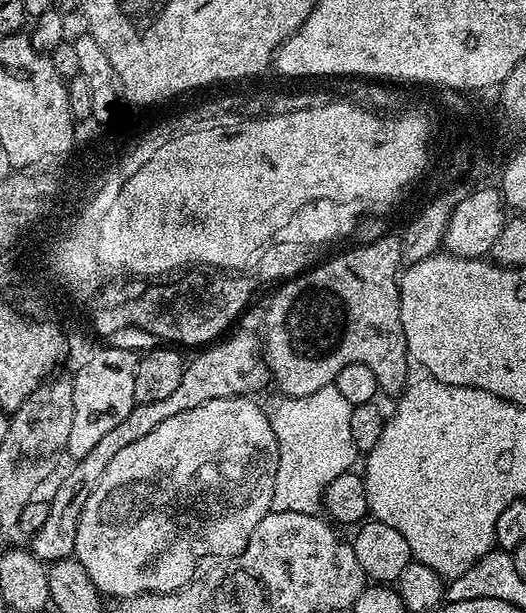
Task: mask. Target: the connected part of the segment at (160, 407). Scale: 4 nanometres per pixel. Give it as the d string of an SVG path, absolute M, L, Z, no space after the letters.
M240 330L237 334L231 334L229 333L227 337L217 341L215 344L201 349L197 353L200 355L193 362L191 359L185 365L182 372L182 381L178 383L178 388L171 396L166 396L163 400L154 400L153 402L137 402L136 407L130 412L130 416L126 416L126 420L122 420L122 424L118 424L118 428L114 428L106 436L102 436L102 440L98 440L98 444L90 450L87 456L79 459L73 465L76 467L57 484L56 491L53 492L52 498L50 497L46 524L42 524L42 528L38 528L38 532L31 535L30 549L33 556L47 564L54 560L62 560L75 555L76 541L78 540L78 520L82 520L86 500L90 500L90 492L94 492L94 488L98 488L98 480L102 480L102 472L106 472L106 464L110 464L110 460L114 460L114 456L118 452L122 452L122 448L126 448L126 444L134 444L134 440L142 440L142 436L154 432L154 428L158 428L158 424L162 424L162 420L170 420L170 416L178 416L178 412L190 412L190 408L198 408L210 400L231 398L233 396L252 396L255 395L255 390L262 389L267 382L270 382L268 367L262 353L261 335L259 333L251 334L248 330Z

